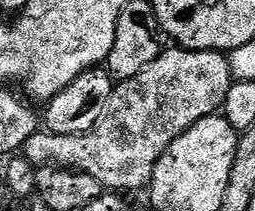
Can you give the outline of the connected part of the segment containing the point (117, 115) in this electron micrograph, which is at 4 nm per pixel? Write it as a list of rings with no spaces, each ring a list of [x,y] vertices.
[[[169,46],[151,66],[146,66],[135,74],[135,78],[120,81],[114,87],[109,96],[107,106],[101,115],[101,123],[83,134],[51,134],[44,130],[38,130],[27,138],[23,149],[24,159],[34,166],[52,166],[54,168],[67,168],[71,172],[91,174],[105,187],[118,194],[130,194],[148,189],[151,178],[155,174],[155,166],[159,158],[195,122],[199,122],[208,116],[216,116],[224,109],[227,90],[235,83],[229,65],[228,55],[224,52],[212,52],[211,50],[195,50],[194,48],[182,48]]]

